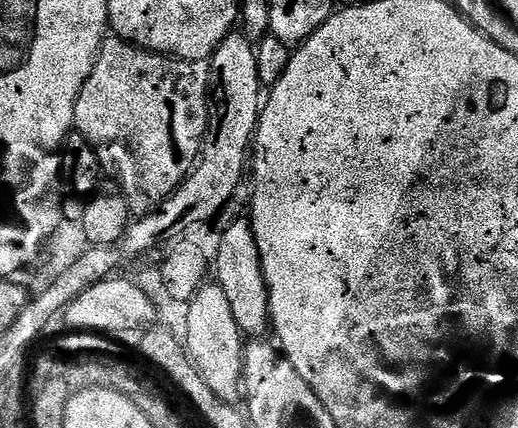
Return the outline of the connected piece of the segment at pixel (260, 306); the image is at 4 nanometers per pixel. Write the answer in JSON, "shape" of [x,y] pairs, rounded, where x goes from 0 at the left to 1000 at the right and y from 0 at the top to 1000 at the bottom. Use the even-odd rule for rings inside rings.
{"shape":[[[479,509],[450,521],[427,549],[427,570],[415,596],[415,652],[425,687],[438,694],[446,713],[446,731],[454,731],[454,750],[461,759],[467,785],[504,787],[523,755],[519,713],[519,671],[512,664],[512,631],[504,617],[504,593],[496,556],[488,542],[488,523]]]}

